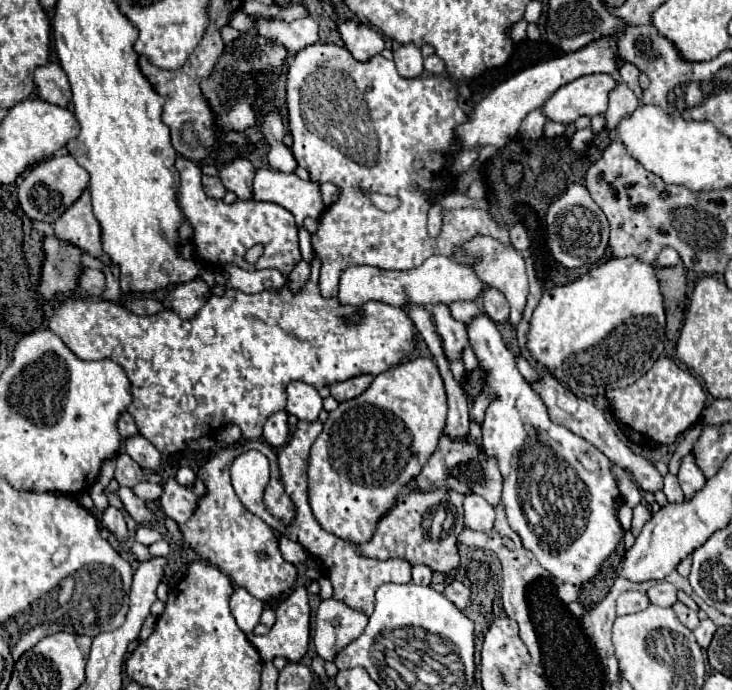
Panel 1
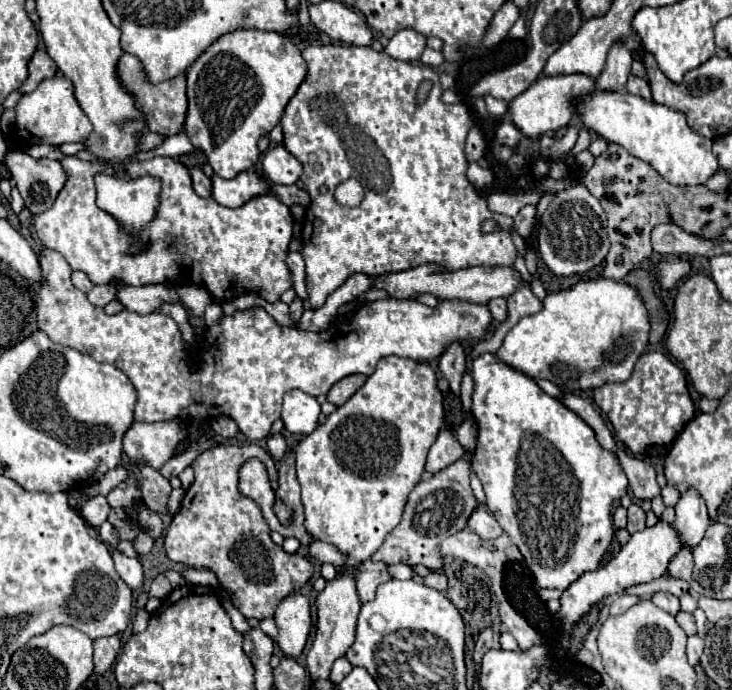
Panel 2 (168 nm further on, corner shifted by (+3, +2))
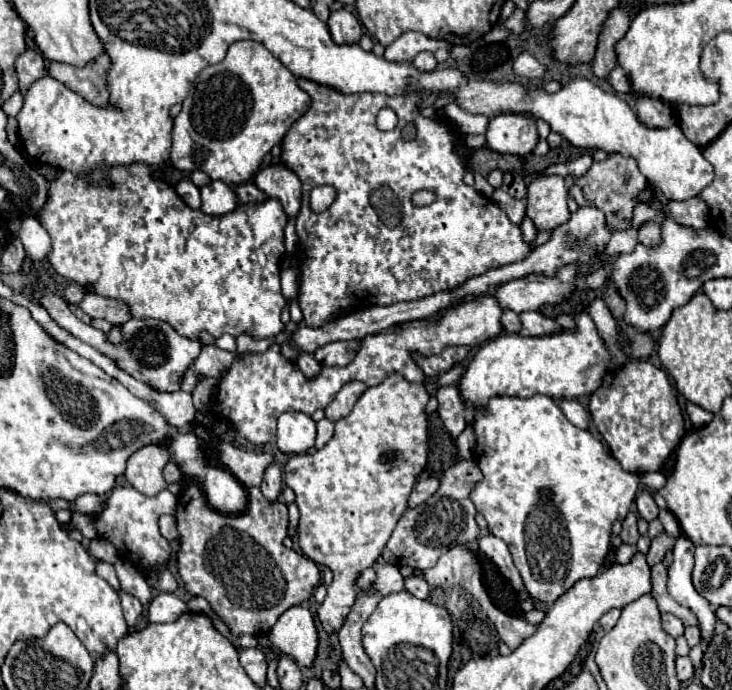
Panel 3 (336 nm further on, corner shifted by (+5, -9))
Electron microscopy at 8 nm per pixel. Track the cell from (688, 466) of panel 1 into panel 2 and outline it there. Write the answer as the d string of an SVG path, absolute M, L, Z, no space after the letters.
M686 488L684 492L680 492L680 500L676 504L676 528L682 534L682 540L686 544L686 548L694 548L706 528L708 528L708 510L704 504L704 498L700 496L700 492L696 492L696 488Z

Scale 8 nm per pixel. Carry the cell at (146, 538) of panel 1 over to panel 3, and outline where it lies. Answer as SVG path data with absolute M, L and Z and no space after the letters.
M98 561L96 563L96 575L98 577L102 577L104 581L108 581L108 585L112 587L112 589L120 589L120 583L118 583L118 577L116 577L116 571L114 571L114 567L110 565L110 563L102 563L102 561Z

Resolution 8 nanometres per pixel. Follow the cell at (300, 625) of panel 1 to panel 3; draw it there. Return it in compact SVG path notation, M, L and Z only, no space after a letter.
M294 605L286 609L270 631L270 641L282 653L292 655L298 665L312 667L318 649L318 631L308 607Z

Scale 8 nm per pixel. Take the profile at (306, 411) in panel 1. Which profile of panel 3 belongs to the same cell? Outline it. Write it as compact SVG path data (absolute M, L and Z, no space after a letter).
M288 411L278 417L276 445L282 453L300 455L314 447L316 423L300 411Z

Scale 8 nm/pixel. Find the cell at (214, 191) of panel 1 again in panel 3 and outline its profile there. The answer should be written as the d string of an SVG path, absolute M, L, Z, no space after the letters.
M184 179L176 185L176 195L190 207L190 209L198 209L200 207L200 191L198 187L190 181L190 179Z

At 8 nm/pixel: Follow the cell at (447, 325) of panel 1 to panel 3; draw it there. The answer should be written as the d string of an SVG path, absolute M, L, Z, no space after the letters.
M458 385L438 389L436 399L438 399L438 415L444 423L444 427L448 429L448 433L452 437L458 437L466 427L464 405L462 405L462 399L460 399Z

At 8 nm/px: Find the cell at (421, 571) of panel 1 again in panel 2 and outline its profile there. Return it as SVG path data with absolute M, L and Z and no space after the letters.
M394 564L394 566L390 566L390 574L394 578L398 578L398 580L410 580L410 578L416 576L412 566L408 566L408 564Z

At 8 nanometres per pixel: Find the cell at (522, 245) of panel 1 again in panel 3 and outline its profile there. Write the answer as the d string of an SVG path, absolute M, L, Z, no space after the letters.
M536 177L528 185L526 213L534 221L536 229L554 229L570 219L566 197L568 189L564 177Z

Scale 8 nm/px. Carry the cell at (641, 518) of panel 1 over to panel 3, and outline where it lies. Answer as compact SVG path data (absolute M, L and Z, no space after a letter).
M628 513L626 519L622 521L622 533L620 533L622 541L628 543L628 545L636 545L638 541L638 529L636 529L636 515L634 513Z

